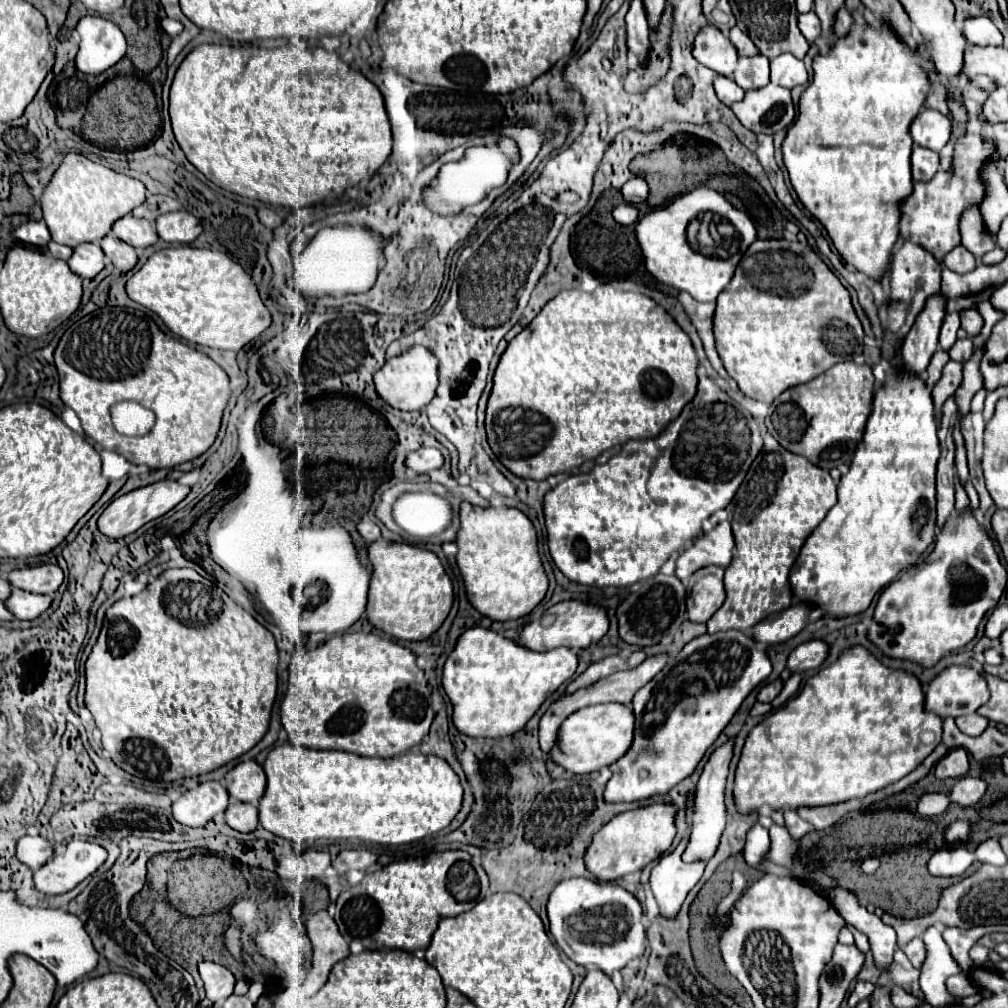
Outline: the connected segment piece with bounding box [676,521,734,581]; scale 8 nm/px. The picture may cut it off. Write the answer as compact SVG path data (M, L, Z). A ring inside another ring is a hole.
M722 521L712 531L702 533L690 549L680 553L680 557L676 559L676 577L680 581L686 581L694 571L706 565L728 567L732 561L732 549L734 535L730 523Z

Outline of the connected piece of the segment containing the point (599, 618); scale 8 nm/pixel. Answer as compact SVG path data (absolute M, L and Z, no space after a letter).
M572 599L572 601L562 601L554 607L550 607L540 619L526 623L524 629L520 631L518 645L522 645L522 647L526 645L526 649L532 649L532 651L550 651L556 647L584 649L592 643L598 643L606 635L606 631L608 631L608 617L602 607Z

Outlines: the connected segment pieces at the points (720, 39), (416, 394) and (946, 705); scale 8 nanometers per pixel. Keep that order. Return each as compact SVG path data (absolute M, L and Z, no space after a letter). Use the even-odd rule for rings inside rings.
M704 25L698 31L692 55L696 61L706 65L708 69L712 69L720 75L726 75L726 77L732 77L736 61L738 61L738 53L736 53L734 45L714 25Z
M416 345L414 349L386 361L384 367L374 373L374 387L376 387L376 393L390 407L396 407L400 411L418 411L418 409L424 409L434 397L434 389L438 387L436 373L438 373L438 365L432 357L432 353L428 349L422 349Z
M960 665L940 671L940 675L930 681L924 697L924 707L928 713L944 719L974 713L986 701L986 679L974 673L974 669L966 669L964 665Z

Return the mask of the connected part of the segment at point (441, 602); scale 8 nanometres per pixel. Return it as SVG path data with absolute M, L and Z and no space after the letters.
M386 539L368 545L368 559L372 563L366 603L368 621L394 639L422 641L430 637L442 625L454 601L452 583L440 559L432 551Z

